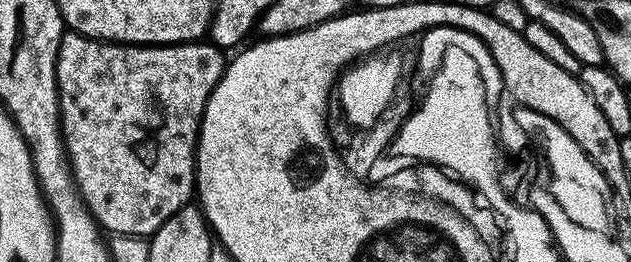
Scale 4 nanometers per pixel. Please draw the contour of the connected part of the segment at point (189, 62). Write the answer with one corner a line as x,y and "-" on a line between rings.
68,32
61,43
57,79
59,80
59,120
63,131
63,143
67,147
67,160
71,162
71,172
79,185
83,197
96,221
108,234
116,237
141,237
150,239
155,236
177,211
188,208
197,193
195,184
195,155
199,152
199,132
203,126
203,116
207,110
213,91
221,83
223,72
229,61
224,50
210,43
192,43
190,45
116,45
105,41
92,41
79,33

